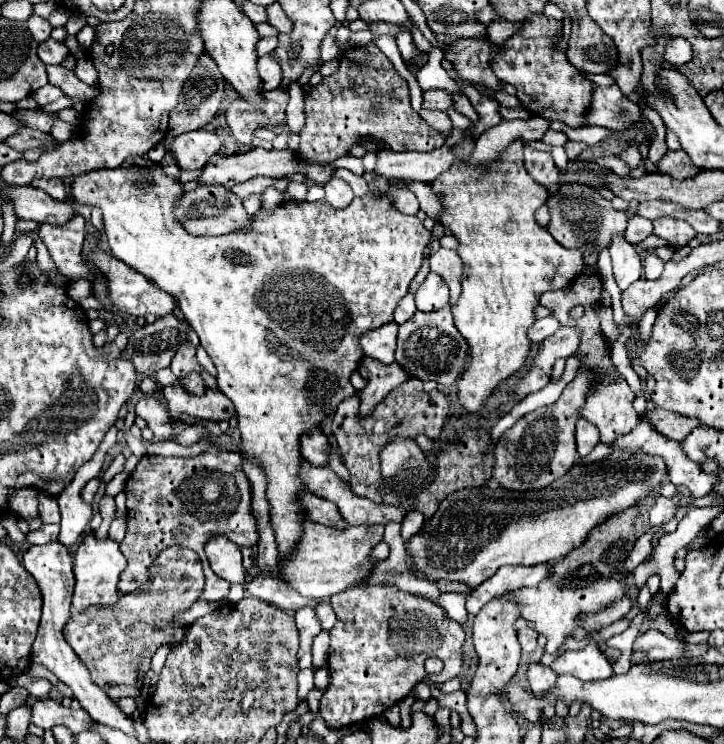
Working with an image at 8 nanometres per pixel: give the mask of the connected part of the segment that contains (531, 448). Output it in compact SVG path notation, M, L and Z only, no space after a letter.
M578 372L554 404L522 416L510 430L500 436L494 450L494 480L498 480L502 488L510 488L514 492L542 490L574 466L574 460L578 456L574 448L574 426L592 380L594 372Z

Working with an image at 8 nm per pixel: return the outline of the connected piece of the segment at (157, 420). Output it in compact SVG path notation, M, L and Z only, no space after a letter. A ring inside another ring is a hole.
M142 398L136 404L136 416L146 420L148 428L154 432L158 440L170 440L170 436L174 434L170 426L170 416L166 414L166 406L156 398Z

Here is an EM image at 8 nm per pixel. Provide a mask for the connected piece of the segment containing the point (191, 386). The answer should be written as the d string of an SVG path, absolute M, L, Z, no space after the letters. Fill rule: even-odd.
M190 374L190 376L186 376L186 378L180 379L182 382L182 386L186 388L189 392L194 392L194 394L202 394L204 392L204 382L202 382L202 378L200 378L200 374Z

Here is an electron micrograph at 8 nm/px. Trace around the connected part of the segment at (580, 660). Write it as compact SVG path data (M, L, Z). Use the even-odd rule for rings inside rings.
M590 640L586 648L576 652L566 652L564 656L556 658L550 666L556 674L572 674L580 680L604 680L614 674L612 664L606 660L606 656L598 650L598 646Z

